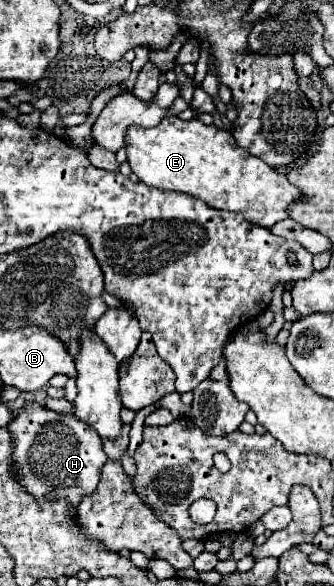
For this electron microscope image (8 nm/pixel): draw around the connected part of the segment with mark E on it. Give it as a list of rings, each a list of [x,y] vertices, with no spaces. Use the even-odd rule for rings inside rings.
[[[163,117],[151,129],[129,127],[125,151],[133,173],[143,183],[165,191],[187,193],[213,209],[241,213],[249,223],[261,227],[273,227],[277,221],[287,219],[287,205],[299,199],[297,187],[283,173],[247,155],[229,131],[203,125],[199,119],[181,121],[179,117]]]

